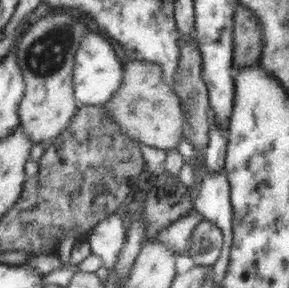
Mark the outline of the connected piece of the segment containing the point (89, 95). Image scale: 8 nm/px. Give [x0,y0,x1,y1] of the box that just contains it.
[75,32,123,106]

